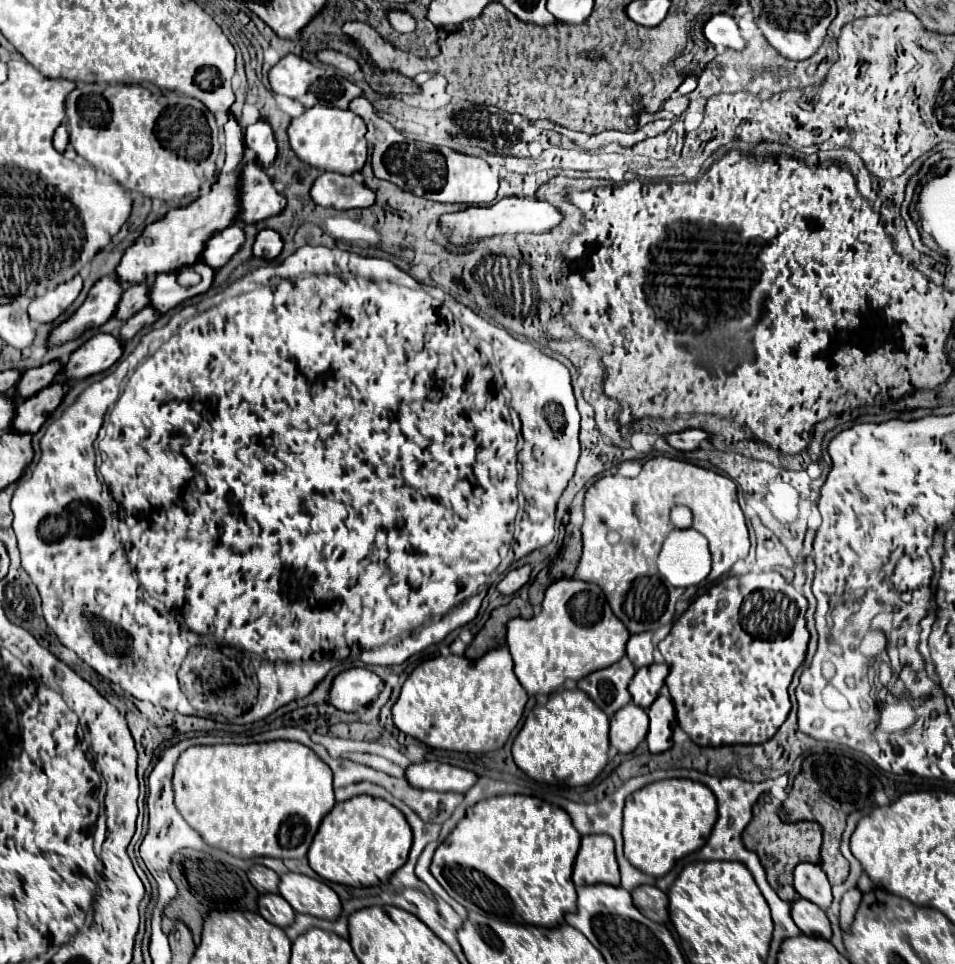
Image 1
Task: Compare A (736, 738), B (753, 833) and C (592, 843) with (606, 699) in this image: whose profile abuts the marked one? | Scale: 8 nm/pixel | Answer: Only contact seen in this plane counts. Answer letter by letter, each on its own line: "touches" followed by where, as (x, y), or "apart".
A: apart
B: apart
C: apart

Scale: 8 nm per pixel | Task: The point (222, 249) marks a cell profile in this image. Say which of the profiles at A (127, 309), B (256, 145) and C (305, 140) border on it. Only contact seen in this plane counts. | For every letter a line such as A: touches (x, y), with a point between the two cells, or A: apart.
A: apart
B: apart
C: apart

